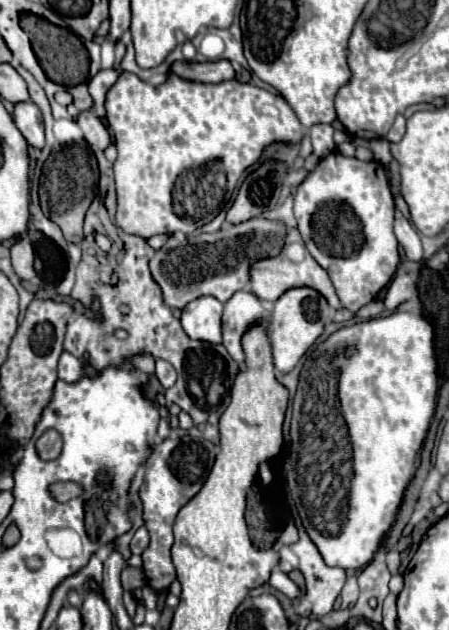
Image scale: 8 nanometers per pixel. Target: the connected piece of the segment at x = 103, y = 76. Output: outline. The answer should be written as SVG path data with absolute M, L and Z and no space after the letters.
M108 69L108 71L98 71L98 73L90 79L90 83L88 83L90 95L92 95L92 99L94 99L94 111L96 111L96 115L98 115L100 119L104 117L104 99L106 99L106 93L108 93L108 89L116 83L116 79L118 79L118 71Z

